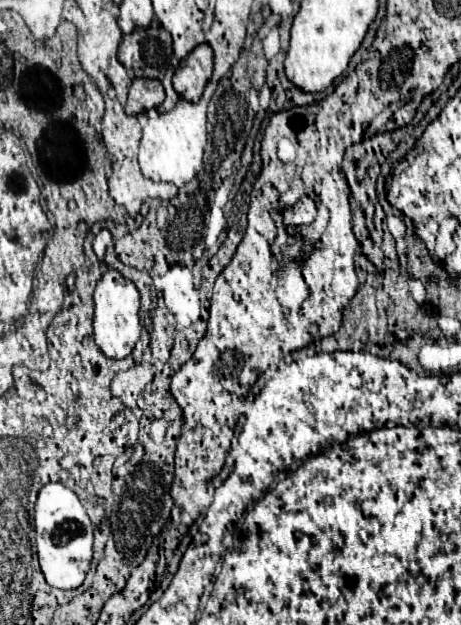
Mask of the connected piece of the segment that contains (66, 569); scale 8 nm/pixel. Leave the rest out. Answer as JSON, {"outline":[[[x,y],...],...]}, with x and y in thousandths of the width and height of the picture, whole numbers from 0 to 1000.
{"outline":[[[132,771],[98,774],[76,803],[76,851],[85,902],[102,934],[137,944],[176,938],[202,893],[202,842],[167,790]]]}

